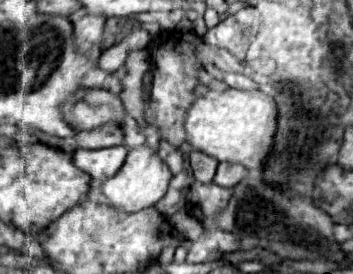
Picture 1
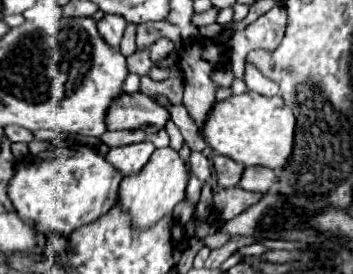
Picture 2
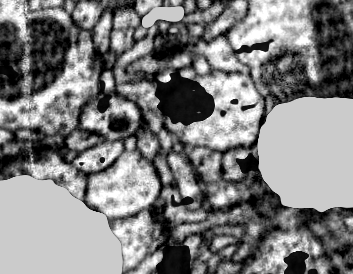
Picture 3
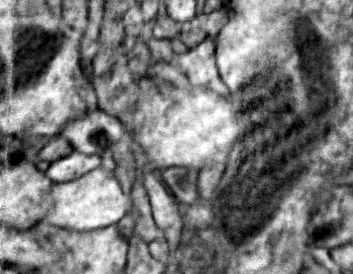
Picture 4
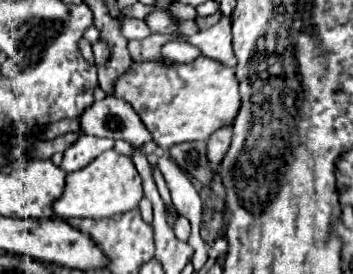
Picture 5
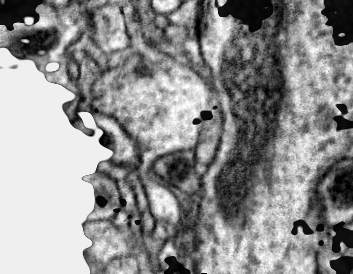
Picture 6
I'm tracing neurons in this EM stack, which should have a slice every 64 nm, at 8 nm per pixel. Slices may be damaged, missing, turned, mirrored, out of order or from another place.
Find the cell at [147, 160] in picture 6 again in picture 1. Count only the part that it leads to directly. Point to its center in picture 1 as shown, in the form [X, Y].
[237, 126]

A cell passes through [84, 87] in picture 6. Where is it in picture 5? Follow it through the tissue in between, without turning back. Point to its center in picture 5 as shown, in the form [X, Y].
[100, 48]

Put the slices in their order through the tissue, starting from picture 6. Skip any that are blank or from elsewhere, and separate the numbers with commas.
6, 5, 4, 3, 2, 1

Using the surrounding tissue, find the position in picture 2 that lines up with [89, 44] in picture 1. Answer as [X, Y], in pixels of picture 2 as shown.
[113, 50]

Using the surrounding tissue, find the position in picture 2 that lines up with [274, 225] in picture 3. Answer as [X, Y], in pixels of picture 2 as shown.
[296, 233]

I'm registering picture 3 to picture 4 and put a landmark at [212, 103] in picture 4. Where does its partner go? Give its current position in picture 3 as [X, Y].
[231, 81]

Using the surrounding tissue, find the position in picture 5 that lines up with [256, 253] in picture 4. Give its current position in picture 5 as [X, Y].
[280, 220]

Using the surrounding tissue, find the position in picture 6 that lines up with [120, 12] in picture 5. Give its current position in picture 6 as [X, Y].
[105, 23]

